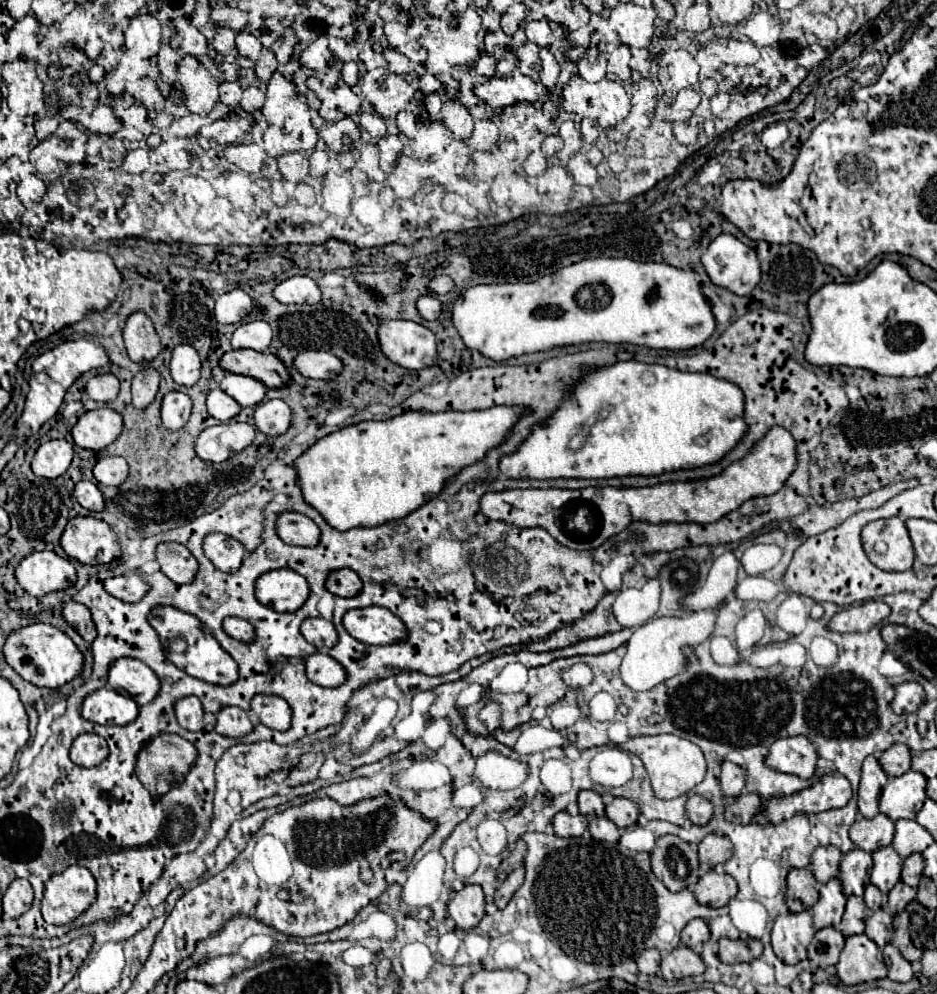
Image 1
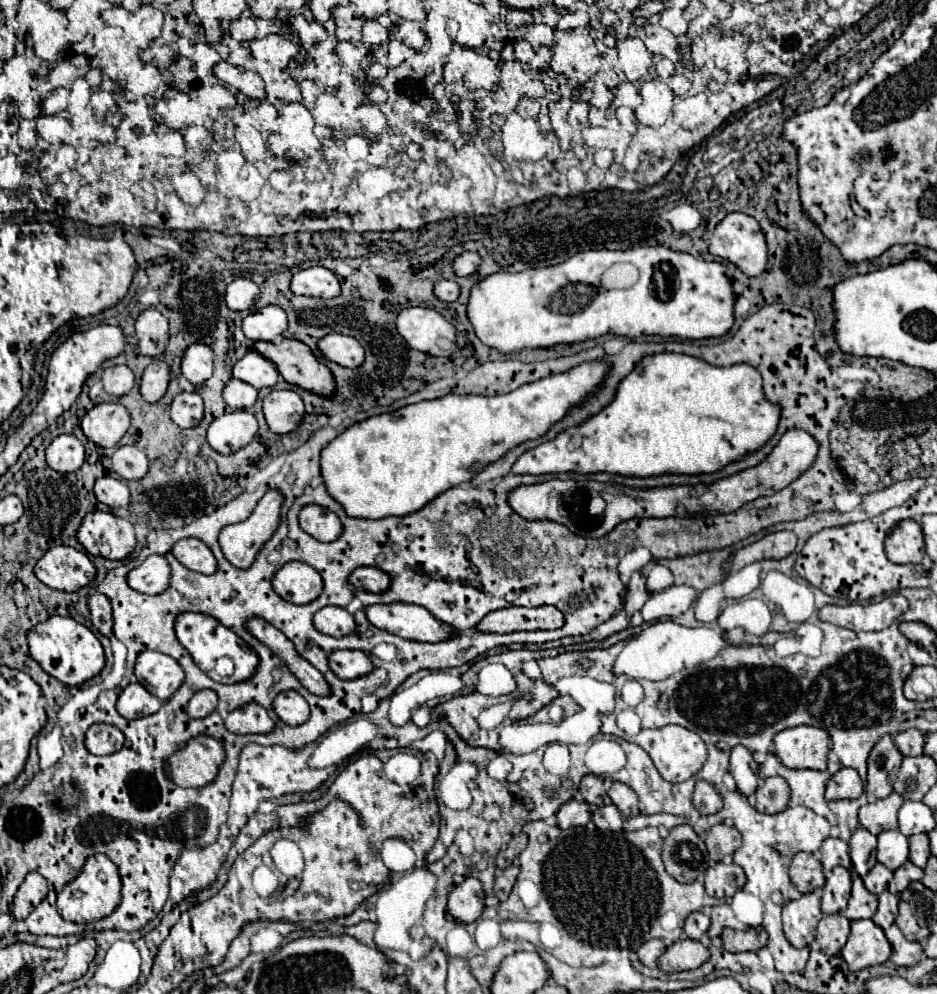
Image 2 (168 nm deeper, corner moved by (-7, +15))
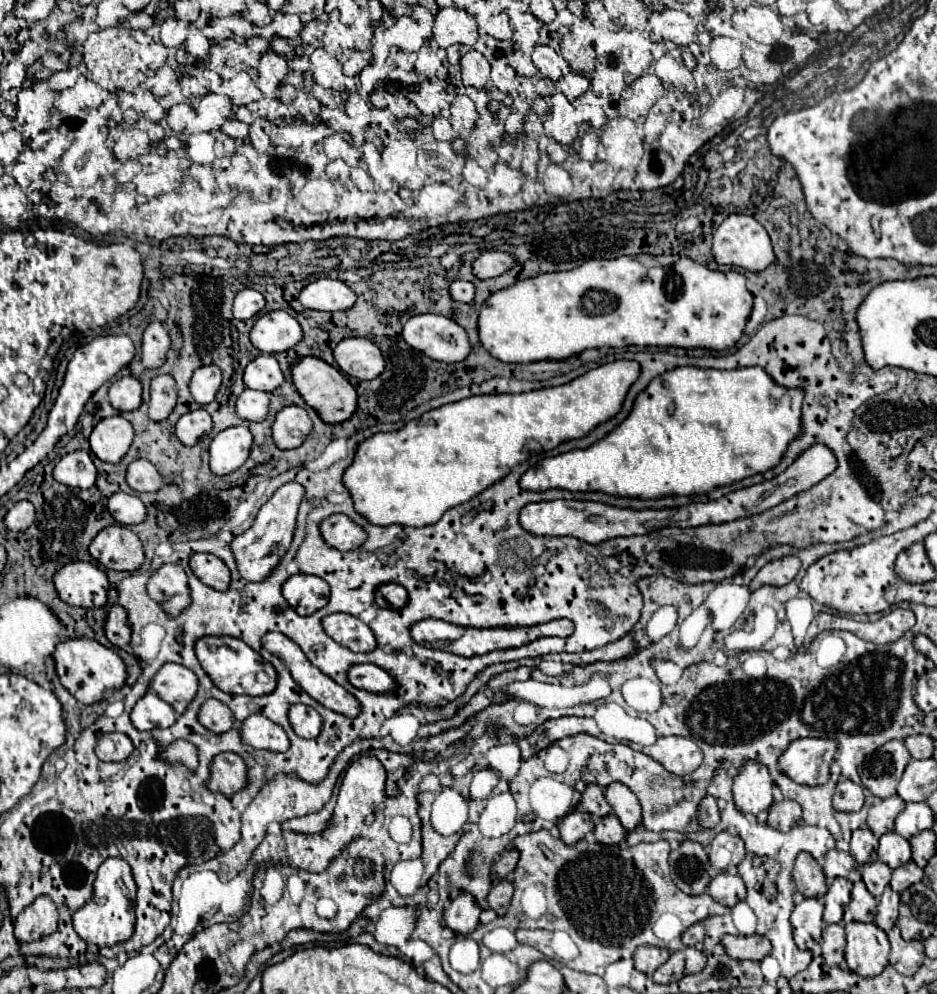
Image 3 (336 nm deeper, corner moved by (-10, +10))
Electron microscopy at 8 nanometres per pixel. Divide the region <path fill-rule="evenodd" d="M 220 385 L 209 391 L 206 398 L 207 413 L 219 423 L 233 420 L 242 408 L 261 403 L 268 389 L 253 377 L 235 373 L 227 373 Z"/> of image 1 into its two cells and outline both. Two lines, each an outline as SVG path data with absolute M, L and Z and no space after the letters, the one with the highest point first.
M227 373L220 385L220 389L229 397L233 397L241 408L253 407L261 403L268 389L261 381L253 377L235 373Z
M220 388L209 391L206 398L206 409L207 413L219 423L233 420L242 410L239 403Z

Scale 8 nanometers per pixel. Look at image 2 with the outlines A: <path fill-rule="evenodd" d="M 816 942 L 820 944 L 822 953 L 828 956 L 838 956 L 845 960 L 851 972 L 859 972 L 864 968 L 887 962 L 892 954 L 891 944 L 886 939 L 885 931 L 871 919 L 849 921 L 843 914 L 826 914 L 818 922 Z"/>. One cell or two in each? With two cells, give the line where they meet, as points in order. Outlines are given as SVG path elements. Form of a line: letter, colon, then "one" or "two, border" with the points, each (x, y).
A: two, border (851, 921), (849, 924), (849, 934), (841, 948), (841, 954)

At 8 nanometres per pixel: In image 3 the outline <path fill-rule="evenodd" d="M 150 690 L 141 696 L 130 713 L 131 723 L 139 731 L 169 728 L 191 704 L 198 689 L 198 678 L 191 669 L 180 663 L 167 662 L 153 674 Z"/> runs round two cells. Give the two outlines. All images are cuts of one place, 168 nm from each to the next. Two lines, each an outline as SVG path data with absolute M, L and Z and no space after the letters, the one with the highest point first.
M167 662L153 674L150 684L150 691L182 714L196 695L198 678L184 665Z
M150 690L135 703L130 715L131 723L139 731L169 728L178 719L173 707Z

